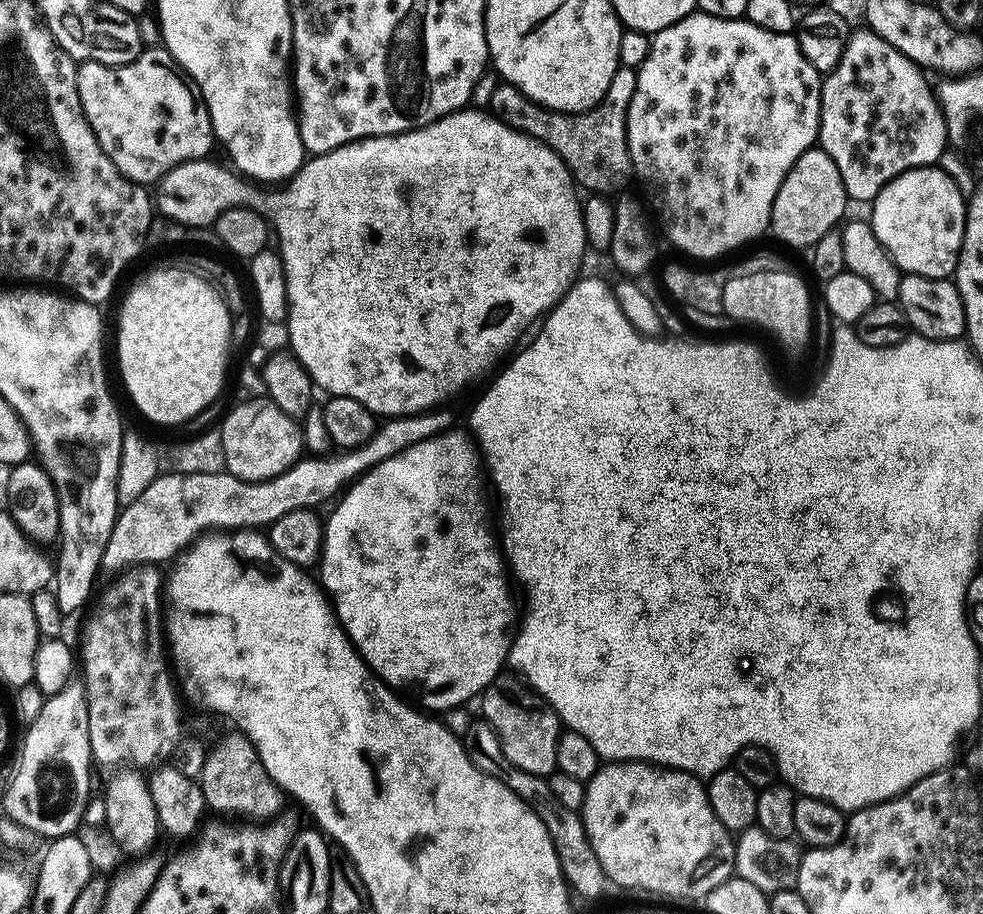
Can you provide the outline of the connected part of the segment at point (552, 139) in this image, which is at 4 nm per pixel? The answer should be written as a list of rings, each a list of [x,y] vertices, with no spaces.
[[[617,68],[610,90],[587,112],[555,112],[553,108],[534,103],[512,84],[500,82],[490,97],[490,112],[503,124],[519,128],[555,150],[581,189],[589,188],[587,191],[592,194],[612,194],[608,192],[626,187],[628,179],[631,181],[634,176],[628,153],[628,111],[636,89],[636,73],[634,68]]]

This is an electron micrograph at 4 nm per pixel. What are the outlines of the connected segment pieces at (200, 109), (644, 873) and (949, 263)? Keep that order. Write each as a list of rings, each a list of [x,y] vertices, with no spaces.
[[[157,46],[145,47],[140,57],[129,64],[100,64],[96,60],[85,60],[76,69],[78,98],[94,130],[98,146],[114,162],[114,166],[136,184],[152,186],[152,183],[163,181],[169,172],[188,160],[202,160],[209,155],[214,133],[208,107],[204,104],[204,95],[193,86],[184,67],[168,53],[167,48]]]
[[[617,760],[605,763],[586,781],[582,815],[590,846],[598,858],[602,870],[608,875],[609,881],[613,885],[621,884],[624,888],[641,888],[644,892],[661,892],[664,896],[700,896],[700,898],[704,898],[707,897],[710,890],[714,890],[722,881],[733,875],[736,850],[733,833],[729,832],[726,826],[722,826],[722,822],[718,822],[718,814],[714,814],[714,810],[710,806],[705,781],[701,777],[693,776],[691,772],[682,772],[679,768],[665,768],[642,760]]]
[[[940,167],[911,168],[895,176],[871,203],[876,237],[905,273],[930,278],[948,278],[955,273],[964,241],[966,196]]]

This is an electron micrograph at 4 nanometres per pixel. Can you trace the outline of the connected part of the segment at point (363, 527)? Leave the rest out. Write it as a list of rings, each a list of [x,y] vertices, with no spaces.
[[[449,430],[438,436],[431,436],[429,440],[418,442],[405,452],[400,452],[389,460],[383,460],[380,463],[382,470],[376,468],[376,476],[371,476],[368,471],[365,472],[363,476],[372,486],[382,486],[396,500],[404,504],[400,524],[326,524],[324,546],[318,561],[319,583],[330,597],[340,625],[355,644],[357,652],[364,657],[364,663],[388,685],[389,689],[409,688],[410,691],[420,695],[421,702],[428,708],[456,708],[467,700],[475,701],[484,689],[501,675],[503,668],[500,667],[505,667],[508,652],[512,649],[514,629],[518,624],[516,600],[512,597],[511,586],[508,585],[510,572],[506,567],[501,545],[498,543],[497,533],[495,536],[491,526],[488,525],[488,504],[484,501],[484,484],[480,481],[482,452],[476,440],[467,431],[464,432]]]

